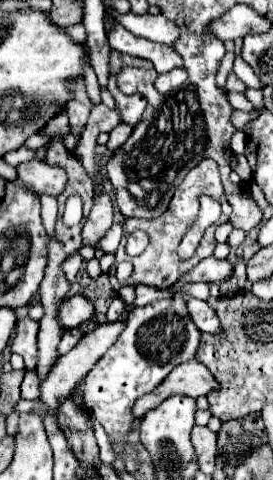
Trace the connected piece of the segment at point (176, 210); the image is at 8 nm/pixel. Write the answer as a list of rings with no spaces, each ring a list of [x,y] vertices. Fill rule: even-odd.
[[[205,158],[205,160],[201,160],[195,168],[191,168],[191,170],[187,172],[187,176],[185,176],[183,182],[179,184],[175,196],[173,196],[173,200],[171,200],[171,204],[169,204],[169,208],[167,208],[167,212],[165,212],[163,216],[159,216],[159,218],[155,218],[155,220],[127,220],[127,222],[123,224],[123,238],[121,238],[121,246],[119,246],[117,254],[115,254],[115,264],[123,262],[123,260],[129,260],[129,262],[133,264],[133,274],[127,278],[127,284],[143,282],[143,284],[147,284],[147,286],[161,288],[161,290],[171,288],[171,286],[179,280],[179,276],[183,276],[183,274],[189,272],[195,264],[199,264],[203,258],[207,258],[207,256],[213,254],[215,244],[217,244],[215,238],[213,238],[213,232],[215,232],[217,226],[221,226],[223,222],[229,220],[229,214],[231,214],[231,206],[229,206],[229,202],[227,202],[227,198],[225,198],[223,184],[221,184],[221,180],[219,180],[219,168],[217,168],[215,160]],[[203,194],[215,198],[215,200],[223,206],[223,216],[217,220],[217,224],[213,224],[213,226],[207,228],[207,232],[205,232],[205,236],[203,236],[203,240],[201,240],[201,244],[199,244],[199,248],[197,248],[197,254],[195,254],[191,260],[181,262],[181,260],[177,258],[177,246],[179,246],[179,242],[183,240],[185,232],[187,232],[187,230],[191,228],[191,224],[195,222],[197,212],[199,212],[199,198],[201,198]],[[137,228],[143,230],[143,232],[147,232],[147,236],[149,236],[149,246],[145,248],[143,254],[131,258],[131,256],[127,256],[127,252],[125,252],[125,240],[127,240],[127,236],[129,236],[133,230],[137,230]]]

